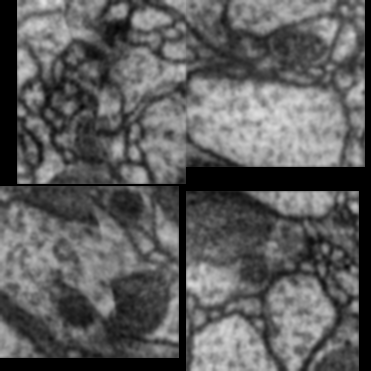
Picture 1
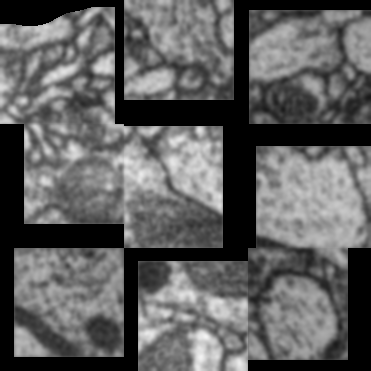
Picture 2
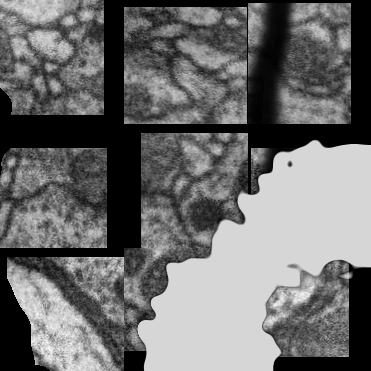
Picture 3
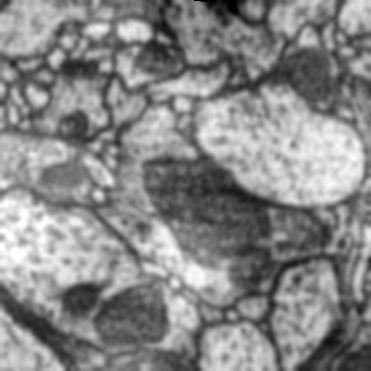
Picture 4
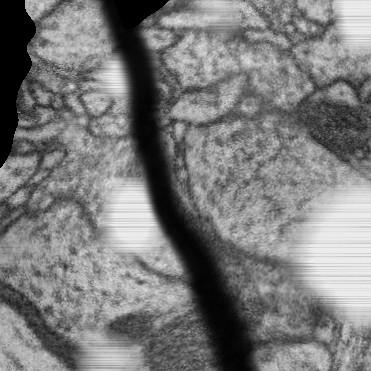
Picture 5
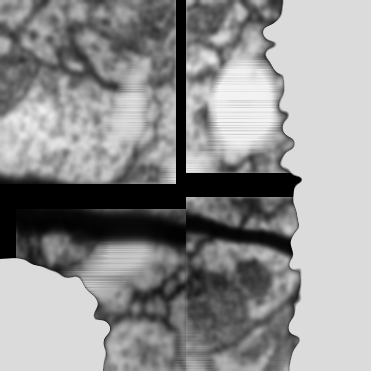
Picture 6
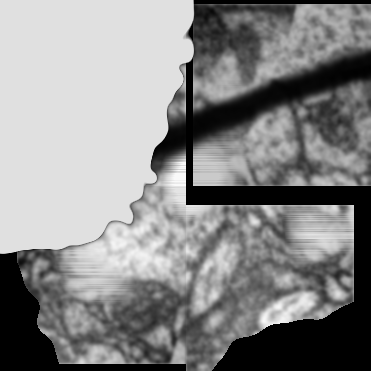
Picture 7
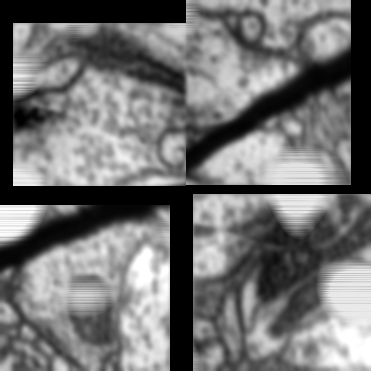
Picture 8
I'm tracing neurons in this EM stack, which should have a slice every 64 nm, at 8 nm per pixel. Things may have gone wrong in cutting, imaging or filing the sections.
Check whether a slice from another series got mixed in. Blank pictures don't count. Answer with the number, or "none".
8

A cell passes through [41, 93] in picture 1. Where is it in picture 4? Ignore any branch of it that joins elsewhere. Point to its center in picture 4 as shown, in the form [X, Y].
[38, 96]

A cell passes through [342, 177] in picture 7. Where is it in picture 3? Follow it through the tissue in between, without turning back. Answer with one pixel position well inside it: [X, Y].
[208, 48]

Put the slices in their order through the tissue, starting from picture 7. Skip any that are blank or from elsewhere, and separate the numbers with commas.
7, 6, 5, 4, 3, 2, 1

